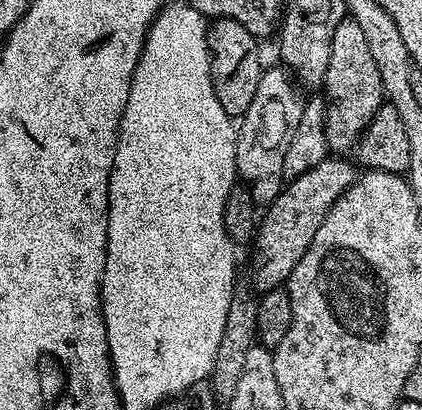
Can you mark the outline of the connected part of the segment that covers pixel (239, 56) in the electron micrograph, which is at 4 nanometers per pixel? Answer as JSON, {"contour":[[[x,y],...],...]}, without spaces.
{"contour":[[[213,19],[209,23],[209,64],[211,81],[219,105],[231,117],[240,117],[247,113],[251,101],[255,98],[255,88],[263,70],[263,62],[257,56],[258,36],[252,35],[239,21],[234,19]]]}

